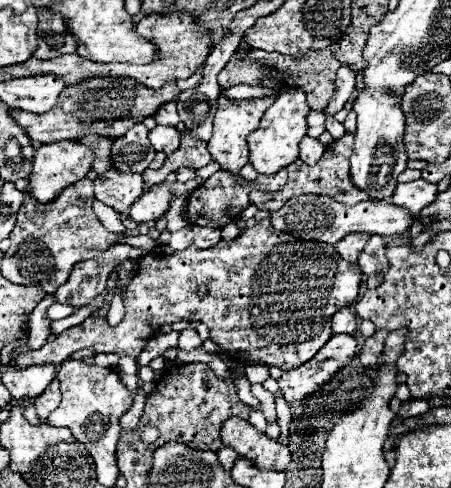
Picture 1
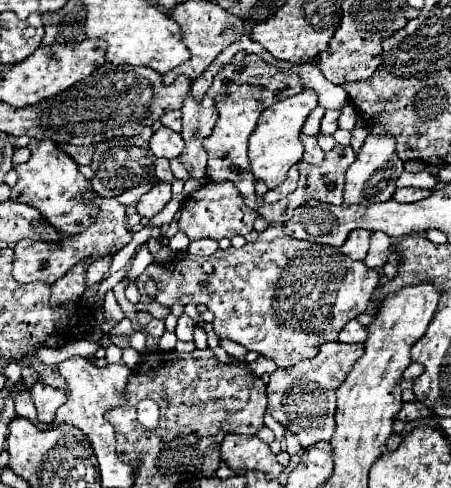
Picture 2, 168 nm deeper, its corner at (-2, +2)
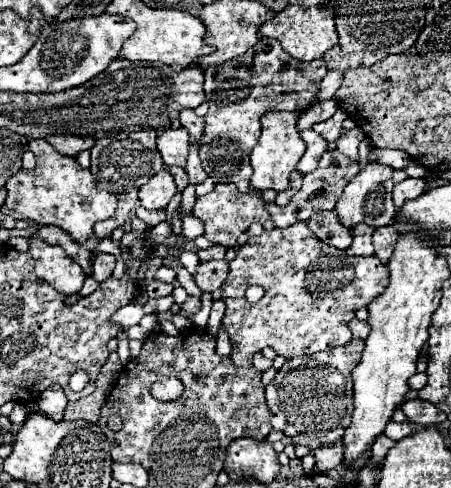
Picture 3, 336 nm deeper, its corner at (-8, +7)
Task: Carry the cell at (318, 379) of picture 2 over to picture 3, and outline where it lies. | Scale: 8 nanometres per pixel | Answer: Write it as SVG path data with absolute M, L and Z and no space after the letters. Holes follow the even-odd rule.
M352 339L344 347L334 347L324 353L314 355L300 355L294 359L288 359L280 371L276 371L276 377L266 385L266 403L272 413L270 425L276 431L282 431L292 439L292 445L304 445L310 449L320 449L324 445L332 445L336 439L344 435L344 429L350 425L350 417L354 411L354 391L352 391L352 369L358 365L360 353L364 349L362 339Z

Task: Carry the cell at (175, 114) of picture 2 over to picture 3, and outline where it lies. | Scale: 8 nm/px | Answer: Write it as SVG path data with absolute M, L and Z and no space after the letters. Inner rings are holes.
M184 109L180 113L180 123L190 131L190 141L198 143L202 133L204 133L204 119L194 113L194 109Z

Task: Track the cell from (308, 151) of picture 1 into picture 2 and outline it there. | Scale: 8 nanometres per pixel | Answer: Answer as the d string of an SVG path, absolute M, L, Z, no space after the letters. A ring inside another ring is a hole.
M302 134L300 140L302 140L302 144L304 144L304 158L302 158L302 160L308 162L308 164L322 164L322 160L324 160L324 150L318 146L316 138Z

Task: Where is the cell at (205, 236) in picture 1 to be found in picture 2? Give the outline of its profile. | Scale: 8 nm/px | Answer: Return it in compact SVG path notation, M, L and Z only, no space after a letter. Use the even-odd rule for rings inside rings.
M202 238L202 240L192 240L188 246L188 252L194 256L208 256L218 250L218 242L212 238Z

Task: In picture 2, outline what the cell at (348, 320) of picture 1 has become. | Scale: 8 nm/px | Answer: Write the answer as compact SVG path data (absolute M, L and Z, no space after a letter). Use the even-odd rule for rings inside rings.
M354 318L354 320L350 320L350 322L342 328L342 332L340 332L340 342L356 344L356 342L364 342L366 336L368 336L366 328Z

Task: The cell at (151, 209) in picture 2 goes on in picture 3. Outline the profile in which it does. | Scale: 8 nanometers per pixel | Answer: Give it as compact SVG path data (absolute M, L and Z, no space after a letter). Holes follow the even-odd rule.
M162 169L146 185L140 187L138 199L146 209L164 209L174 197L174 193L176 193L174 179L166 169Z

